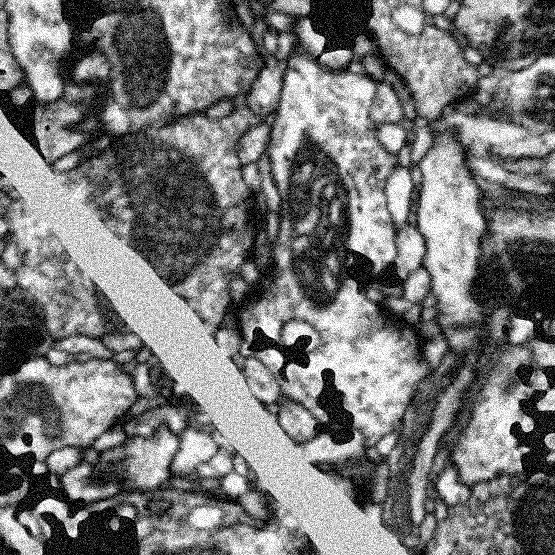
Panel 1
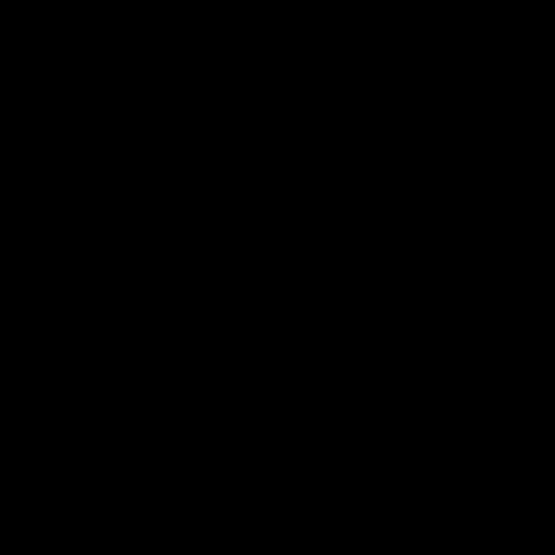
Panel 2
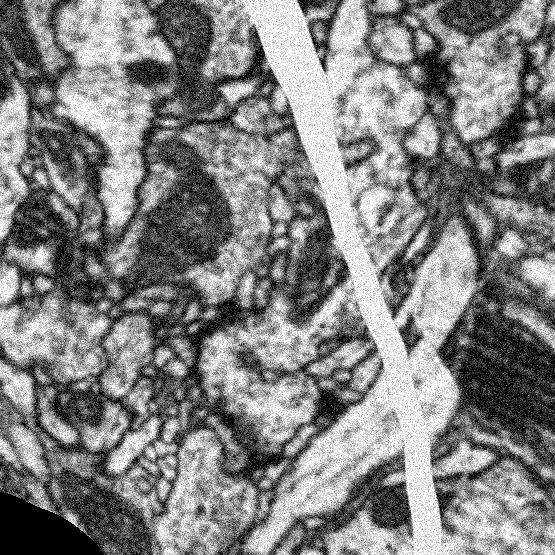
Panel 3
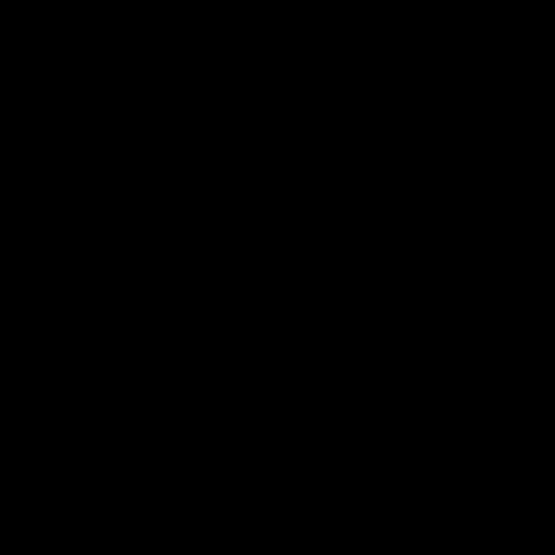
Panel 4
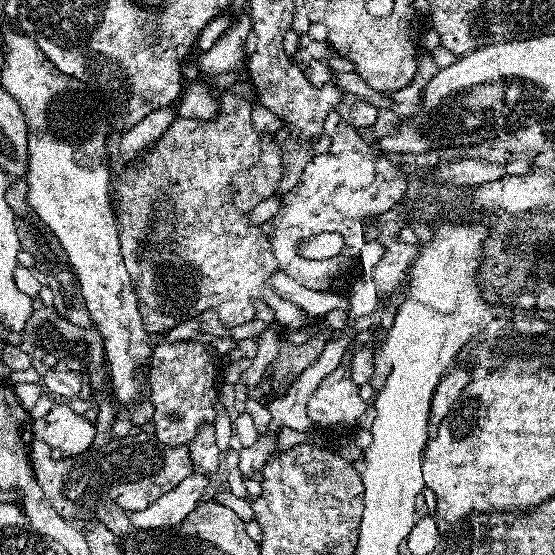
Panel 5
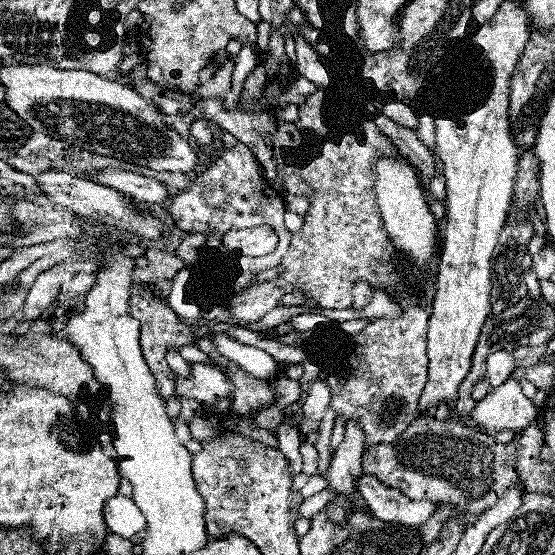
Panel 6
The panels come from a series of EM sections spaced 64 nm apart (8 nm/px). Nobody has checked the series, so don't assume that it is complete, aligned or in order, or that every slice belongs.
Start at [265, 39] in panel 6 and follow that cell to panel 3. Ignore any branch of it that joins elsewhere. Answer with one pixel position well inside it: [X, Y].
[387, 5]

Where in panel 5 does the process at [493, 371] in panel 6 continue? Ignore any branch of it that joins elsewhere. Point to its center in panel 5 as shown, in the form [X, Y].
[67, 383]

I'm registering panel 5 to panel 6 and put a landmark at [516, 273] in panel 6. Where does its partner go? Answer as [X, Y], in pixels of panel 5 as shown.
[58, 296]

